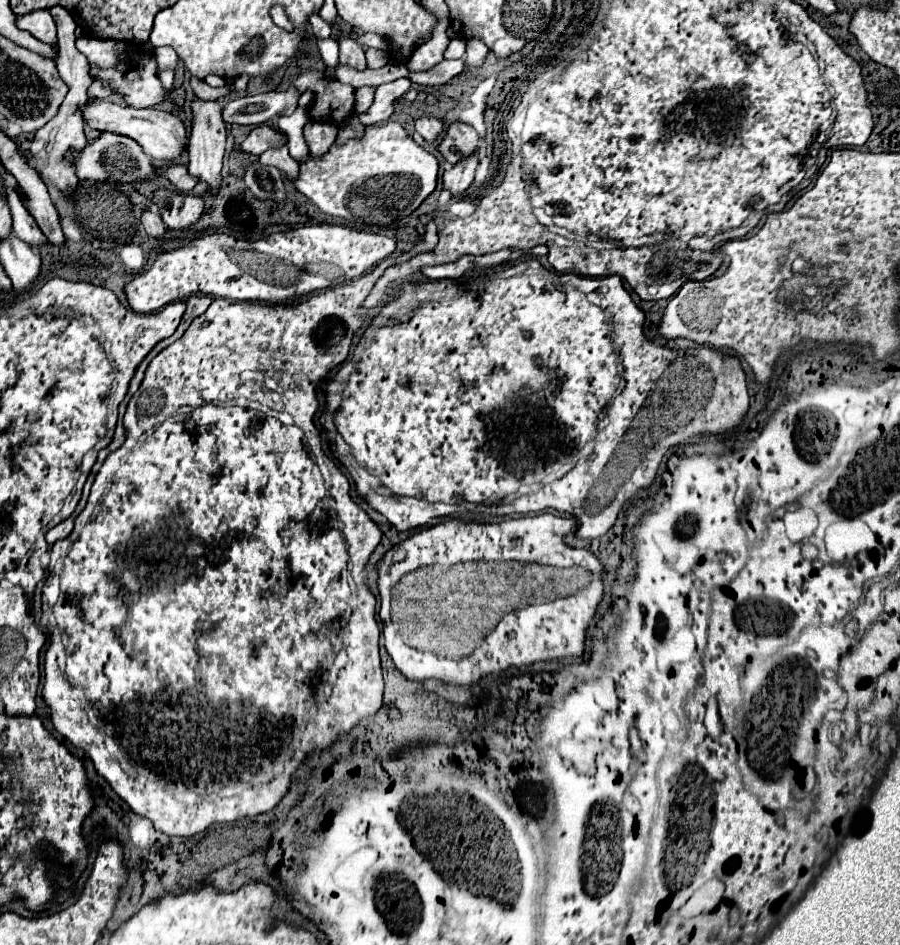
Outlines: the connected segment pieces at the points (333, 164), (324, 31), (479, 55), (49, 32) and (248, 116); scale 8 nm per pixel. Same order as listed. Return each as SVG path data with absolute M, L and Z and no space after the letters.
M385 122L385 124L373 124L365 126L363 136L345 140L343 144L333 142L329 152L323 156L307 154L305 158L299 158L299 174L291 178L291 184L307 196L321 212L331 214L335 218L345 220L357 220L365 224L377 224L377 226L391 226L397 224L401 218L407 218L433 190L437 180L439 162L433 154L429 154L425 148L413 142L413 138L405 132L405 128L399 122Z
M318 14L311 15L308 21L316 37L323 39L331 37L332 29L330 24L324 21Z
M473 36L473 38L465 40L465 44L467 44L467 50L465 50L465 62L467 62L467 66L481 66L483 60L485 60L485 56L487 56L487 52L489 52L489 48L485 46L485 42L481 38Z
M37 10L37 12L29 12L25 16L17 16L17 28L29 32L31 36L35 36L41 42L53 44L57 40L57 32L55 32L55 22L49 14L49 10Z
M291 88L287 92L265 92L257 96L243 96L227 102L223 106L223 120L227 124L251 124L259 126L263 122L269 122L279 112L285 112L287 116L295 112L297 108L297 92Z

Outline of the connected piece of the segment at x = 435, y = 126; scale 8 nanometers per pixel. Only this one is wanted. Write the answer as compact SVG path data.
M423 114L415 120L415 130L427 140L427 142L435 142L437 136L443 132L443 124L441 120L437 120L433 114Z

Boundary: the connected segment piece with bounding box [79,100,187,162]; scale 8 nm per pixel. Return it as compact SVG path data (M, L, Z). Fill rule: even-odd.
M89 100L79 110L83 114L83 120L89 124L89 128L99 130L99 132L113 132L113 134L129 136L131 140L137 140L137 144L141 144L143 152L151 158L175 162L175 160L179 160L179 156L185 150L185 140L187 140L185 124L175 114L169 114L169 112L163 112L157 108L135 110L135 108L119 106L119 104L107 102L107 100Z

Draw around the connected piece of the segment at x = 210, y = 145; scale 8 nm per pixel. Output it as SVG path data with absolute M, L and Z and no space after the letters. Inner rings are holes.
M191 100L193 124L189 136L189 172L209 184L209 192L217 192L221 184L221 166L225 154L225 122L221 120L221 106L217 100Z

